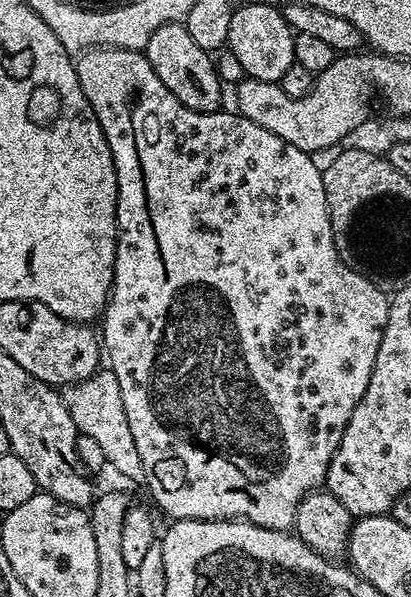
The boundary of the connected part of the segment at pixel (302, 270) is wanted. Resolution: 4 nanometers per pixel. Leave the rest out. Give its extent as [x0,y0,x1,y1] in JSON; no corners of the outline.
[74,47,390,530]

